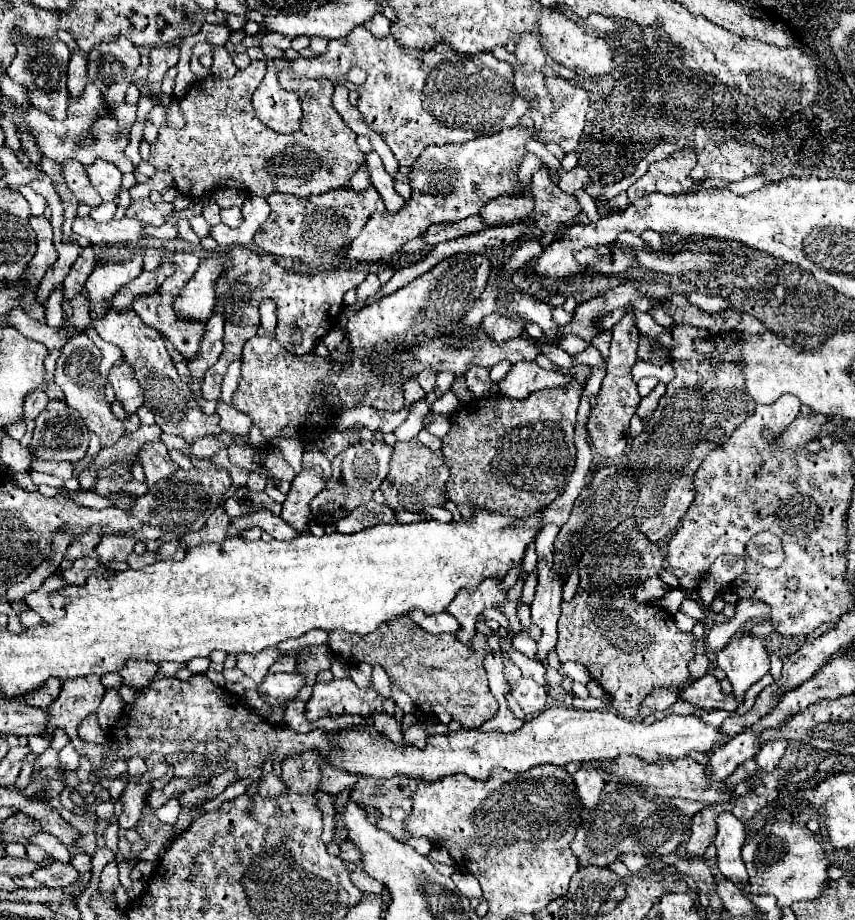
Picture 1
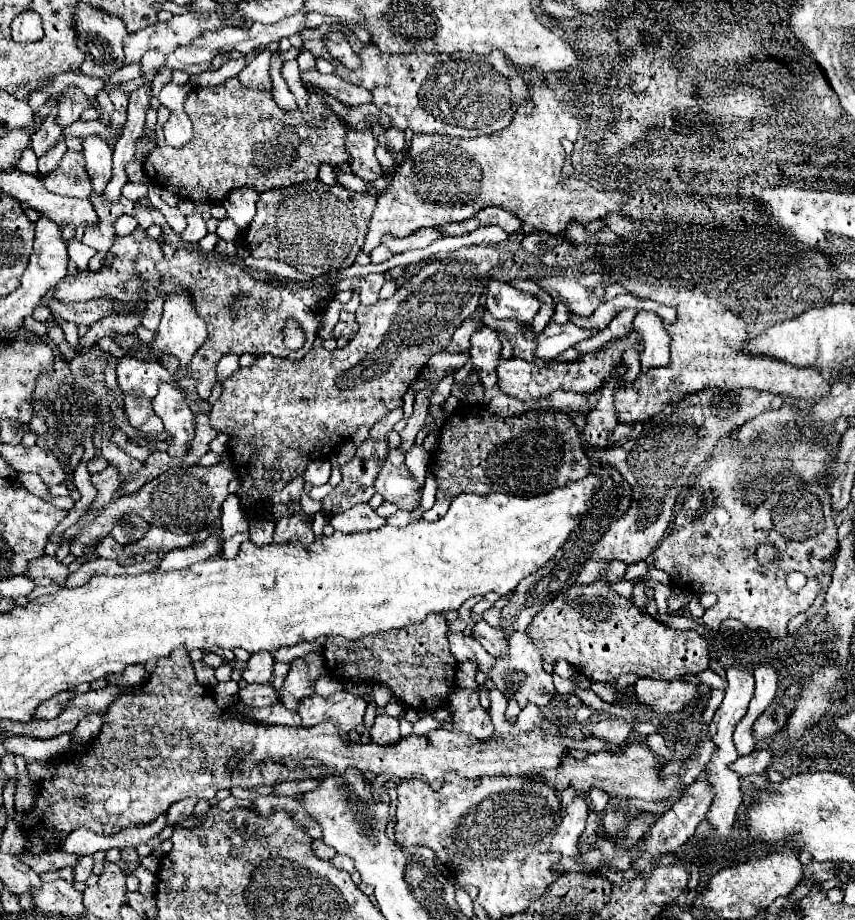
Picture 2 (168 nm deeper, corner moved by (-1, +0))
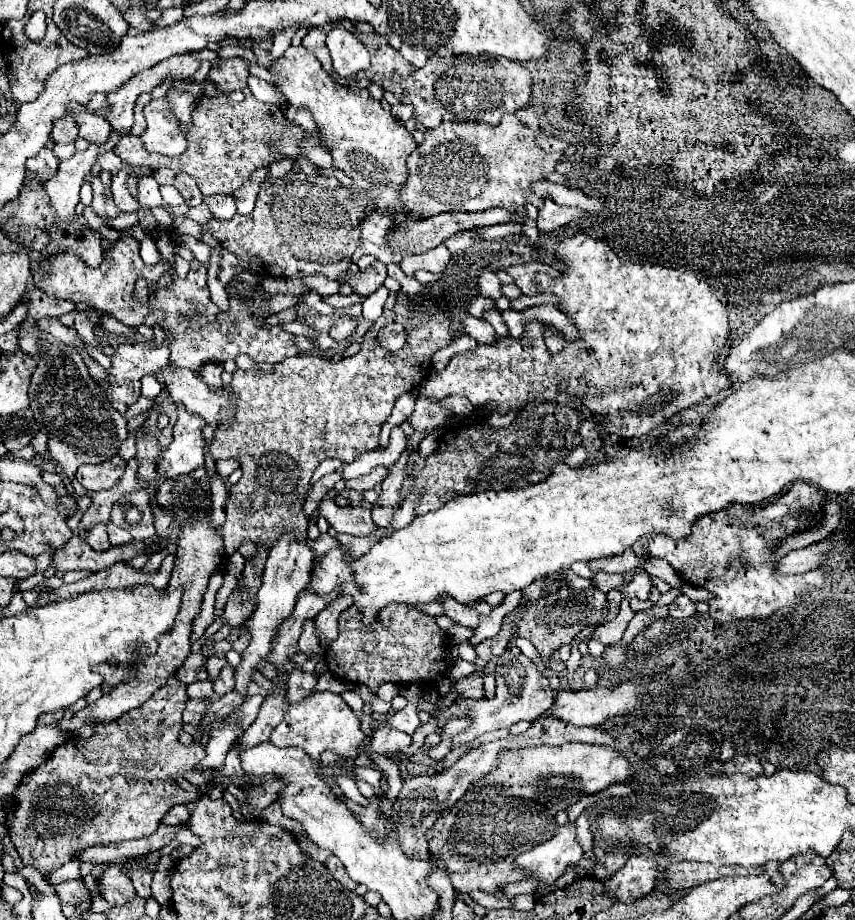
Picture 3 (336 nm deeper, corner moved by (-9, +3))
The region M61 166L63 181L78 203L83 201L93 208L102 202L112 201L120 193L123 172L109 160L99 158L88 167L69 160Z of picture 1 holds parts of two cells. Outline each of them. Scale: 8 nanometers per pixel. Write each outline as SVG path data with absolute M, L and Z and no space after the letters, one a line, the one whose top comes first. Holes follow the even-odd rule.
M96 159L92 165L85 167L88 180L100 194L103 202L112 201L121 190L123 172L109 160Z
M75 160L65 161L61 164L63 175L63 181L66 186L74 193L78 203L85 202L90 208L97 207L102 203L102 198L100 194L97 194L96 189L92 187L92 183L88 180L88 175L80 162Z

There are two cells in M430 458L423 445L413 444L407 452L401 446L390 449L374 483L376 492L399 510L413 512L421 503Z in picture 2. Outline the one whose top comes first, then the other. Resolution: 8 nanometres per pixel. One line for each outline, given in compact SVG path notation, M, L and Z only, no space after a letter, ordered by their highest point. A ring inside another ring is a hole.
M413 444L405 455L405 465L407 465L409 471L412 472L412 475L420 481L420 485L422 486L426 480L425 475L429 469L430 458L430 453L427 453L423 445L417 444Z
M401 446L390 449L374 486L385 501L397 505L399 510L413 512L420 506L423 486L405 465L405 455Z

